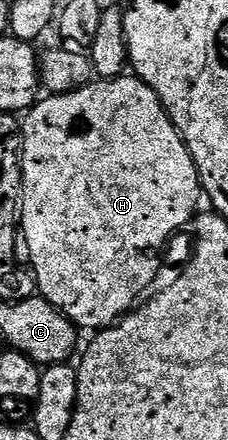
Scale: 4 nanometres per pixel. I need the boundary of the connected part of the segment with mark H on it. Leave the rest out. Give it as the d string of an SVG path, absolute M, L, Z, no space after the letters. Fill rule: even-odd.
M136 77L101 79L88 83L86 87L78 91L49 95L45 97L45 100L42 98L29 108L23 119L21 164L23 165L23 189L21 190L19 231L23 236L24 250L25 247L29 250L29 259L33 262L31 274L37 281L40 298L46 299L55 309L62 311L78 328L90 327L90 332L96 333L113 326L118 319L134 310L142 296L150 290L148 287L156 281L157 274L161 271L161 259L157 254L168 245L169 238L176 231L181 231L188 223L190 226L194 222L201 199L203 203L203 188L197 166L187 145L181 140L181 134L177 132L175 125L165 112L161 98L142 79Z

